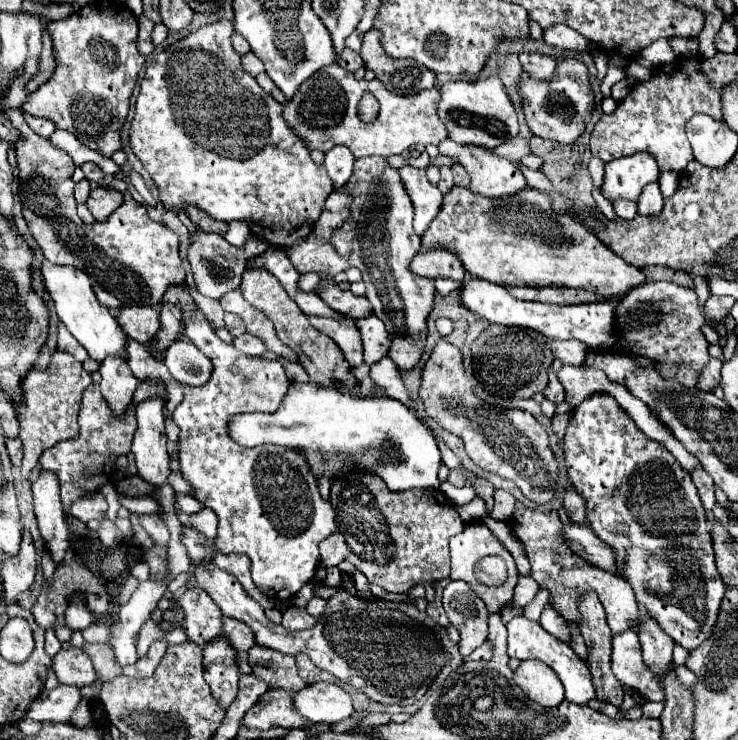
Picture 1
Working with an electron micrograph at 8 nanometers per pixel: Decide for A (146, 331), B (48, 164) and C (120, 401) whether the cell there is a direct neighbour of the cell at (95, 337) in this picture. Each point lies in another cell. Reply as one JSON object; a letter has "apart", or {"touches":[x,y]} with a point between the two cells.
{"A":{"touches":[119,324]},"B":{"touches":[87,276]},"C":{"touches":[114,354]}}

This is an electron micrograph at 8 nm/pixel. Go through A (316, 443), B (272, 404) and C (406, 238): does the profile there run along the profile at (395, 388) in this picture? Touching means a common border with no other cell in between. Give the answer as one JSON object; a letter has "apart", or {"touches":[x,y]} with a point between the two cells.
{"A":{"touches":[401,400]},"B":"apart","C":{"touches":[393,361]}}

